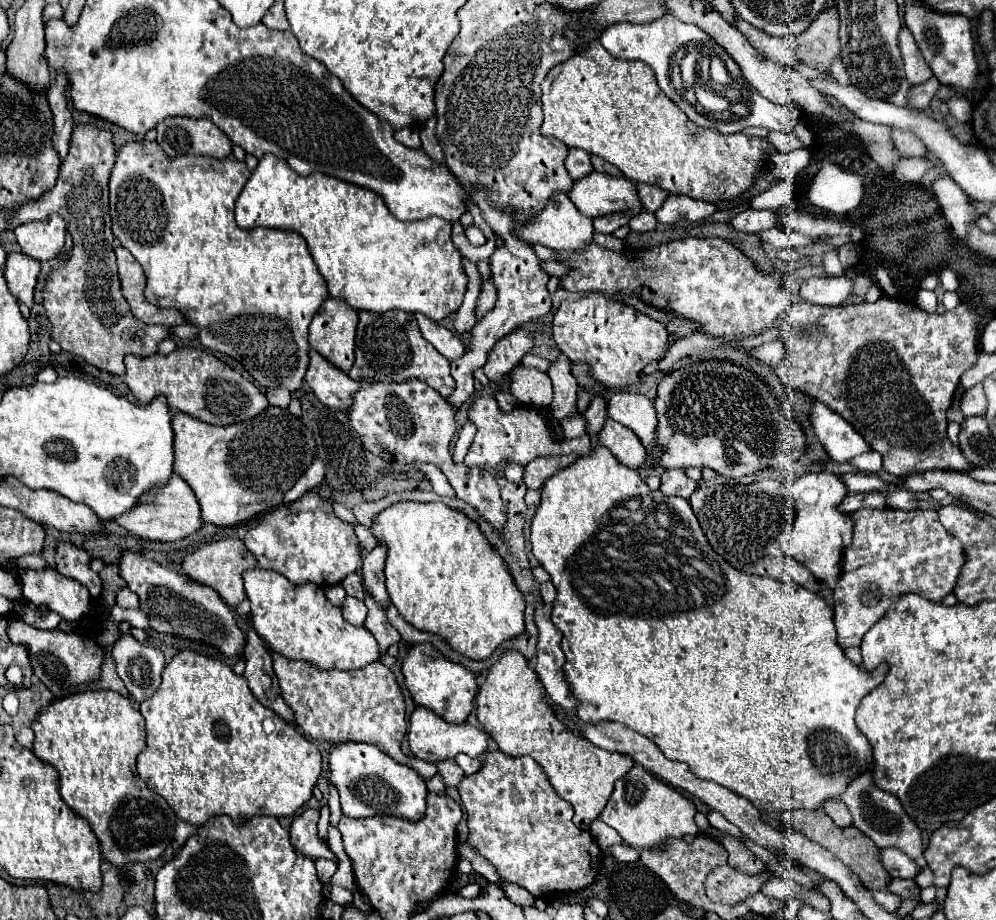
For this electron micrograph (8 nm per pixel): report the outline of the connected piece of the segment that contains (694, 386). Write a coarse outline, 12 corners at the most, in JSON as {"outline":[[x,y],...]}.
{"outline":[[759,374],[661,378],[663,468],[741,478],[807,452]]}

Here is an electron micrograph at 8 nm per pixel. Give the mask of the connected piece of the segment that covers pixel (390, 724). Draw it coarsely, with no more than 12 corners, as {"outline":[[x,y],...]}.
{"outline":[[273,654],[297,726],[327,744],[367,742],[401,752],[405,700],[379,660],[315,670]]}

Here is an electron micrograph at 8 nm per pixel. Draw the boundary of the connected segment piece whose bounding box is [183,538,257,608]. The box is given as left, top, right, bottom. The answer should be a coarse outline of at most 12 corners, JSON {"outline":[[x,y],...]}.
{"outline":[[239,538],[195,548],[183,560],[191,580],[231,608],[243,600],[245,570],[257,560]]}

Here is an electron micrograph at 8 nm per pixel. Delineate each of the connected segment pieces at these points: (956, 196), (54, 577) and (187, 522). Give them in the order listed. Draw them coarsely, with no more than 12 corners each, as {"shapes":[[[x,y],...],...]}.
{"shapes":[[[949,178],[933,184],[937,202],[955,236],[979,212],[969,196]],[[27,568],[23,598],[65,620],[89,610],[89,590],[55,568]],[[177,474],[115,522],[139,538],[179,542],[203,526]]]}

